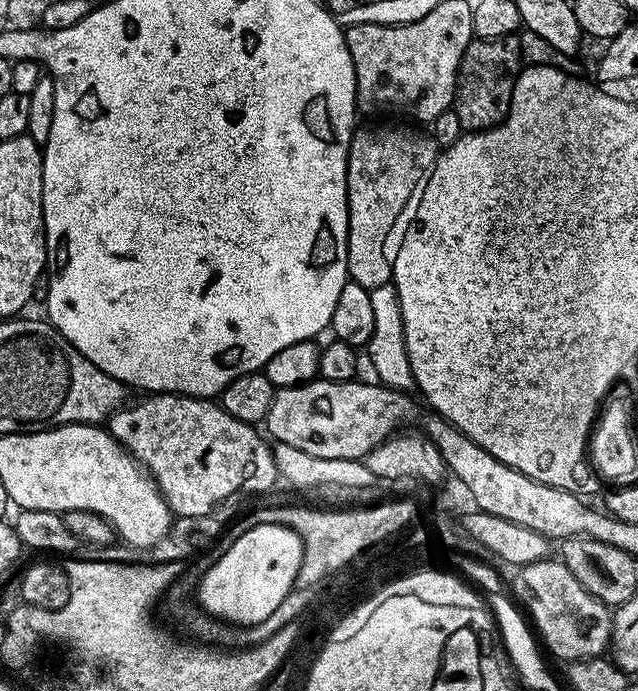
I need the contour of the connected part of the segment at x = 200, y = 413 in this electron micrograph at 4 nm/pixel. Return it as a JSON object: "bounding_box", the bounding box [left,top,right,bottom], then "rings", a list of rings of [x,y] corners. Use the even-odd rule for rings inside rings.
{"bounding_box":[106,392,278,517],"rings":[[[158,392],[155,394],[145,395],[145,400],[140,400],[137,404],[129,403],[127,406],[121,406],[108,417],[106,427],[108,432],[115,440],[118,441],[124,451],[140,465],[141,469],[150,477],[155,491],[164,495],[163,503],[177,517],[190,515],[213,515],[219,513],[219,508],[223,504],[228,504],[231,500],[236,500],[239,496],[252,496],[255,492],[268,492],[275,486],[276,480],[278,484],[278,473],[276,470],[276,459],[272,456],[273,445],[269,443],[263,435],[259,436],[257,429],[251,424],[242,422],[238,418],[234,418],[221,408],[219,403],[212,398],[201,398],[199,396],[181,396],[175,392]]]}

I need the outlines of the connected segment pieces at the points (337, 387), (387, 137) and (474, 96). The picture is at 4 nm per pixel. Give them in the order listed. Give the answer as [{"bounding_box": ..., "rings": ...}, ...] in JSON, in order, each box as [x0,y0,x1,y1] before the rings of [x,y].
[{"bounding_box":[266,378,416,460],"rings":[[[321,378],[309,380],[307,384],[296,384],[292,388],[281,388],[270,402],[266,421],[267,435],[273,441],[286,446],[298,446],[314,458],[354,458],[364,460],[384,440],[407,429],[416,420],[416,404],[407,391],[396,391],[379,382],[358,384],[355,379],[328,381]]]},{"bounding_box":[348,128,438,289],"rings":[[[363,128],[352,133],[348,151],[348,278],[366,289],[389,283],[402,238],[418,214],[422,190],[436,165],[438,145],[427,131]]]},{"bounding_box":[454,36,518,132],"rings":[[[512,36],[493,40],[473,39],[469,44],[464,61],[460,63],[460,74],[454,111],[469,132],[480,132],[484,128],[498,126],[508,117],[512,101],[512,85],[517,75],[518,44]]]}]

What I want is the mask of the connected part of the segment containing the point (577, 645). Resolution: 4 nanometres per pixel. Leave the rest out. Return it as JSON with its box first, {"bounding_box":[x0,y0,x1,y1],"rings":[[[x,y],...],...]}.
{"bounding_box":[512,558,612,662],"rings":[[[545,558],[538,563],[521,565],[520,578],[512,586],[515,599],[529,614],[539,637],[548,644],[549,650],[565,662],[577,662],[603,655],[612,639],[611,609],[594,598],[578,582],[564,562]]]}

